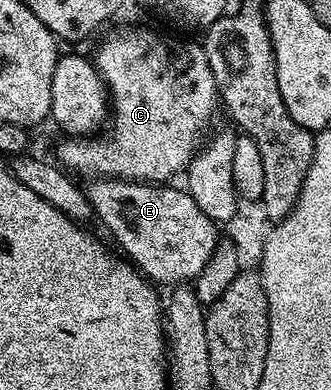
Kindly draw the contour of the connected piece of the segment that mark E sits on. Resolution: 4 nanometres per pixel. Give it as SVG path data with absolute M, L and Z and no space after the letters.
M91 178L85 186L88 202L92 206L94 217L99 220L100 224L115 237L115 242L120 246L118 249L137 267L140 274L152 283L160 284L164 282L167 288L174 288L180 284L194 283L194 278L202 272L207 266L207 261L215 254L215 245L219 242L220 227L213 220L209 220L209 216L205 216L205 212L201 212L201 208L197 208L197 203L193 201L193 196L189 196L186 189L175 187L175 184L152 184L149 182L133 182L126 178Z

